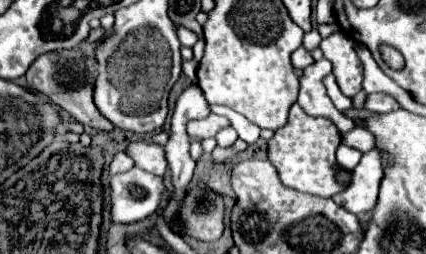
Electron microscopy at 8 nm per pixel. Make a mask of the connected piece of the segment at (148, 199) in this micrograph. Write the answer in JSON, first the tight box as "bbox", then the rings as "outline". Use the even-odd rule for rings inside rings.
{"bbox":[111,168,167,224],"outline":[[[133,168],[111,178],[111,216],[113,222],[131,224],[151,216],[167,194],[165,178]]]}

